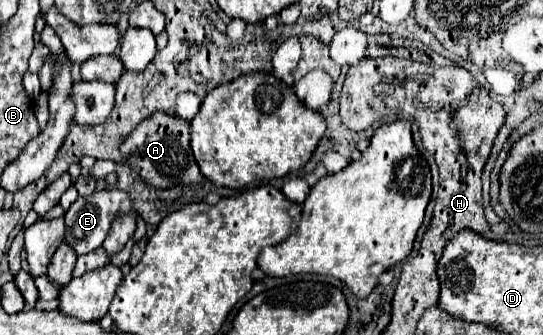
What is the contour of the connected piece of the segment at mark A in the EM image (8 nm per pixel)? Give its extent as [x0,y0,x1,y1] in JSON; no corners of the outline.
[121,114,203,188]

